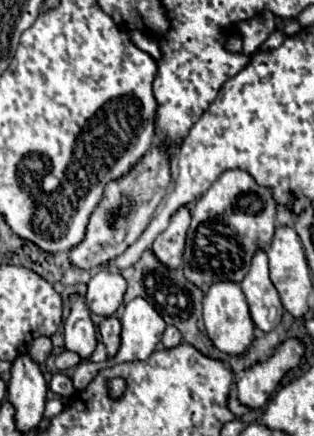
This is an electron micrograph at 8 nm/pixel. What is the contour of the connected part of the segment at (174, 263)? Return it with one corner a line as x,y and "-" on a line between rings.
180,207
164,233
160,233
152,245
154,255
166,263
170,269
178,269
182,265
182,253
186,245
186,231
190,227
190,211
186,207

